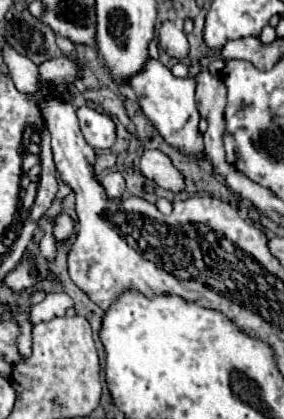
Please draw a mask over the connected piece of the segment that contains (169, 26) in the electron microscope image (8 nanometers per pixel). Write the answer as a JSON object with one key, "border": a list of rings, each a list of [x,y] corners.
{"border":[[[165,21],[161,25],[161,29],[159,29],[159,45],[167,55],[171,55],[175,59],[185,59],[189,55],[187,35],[173,21]]]}

